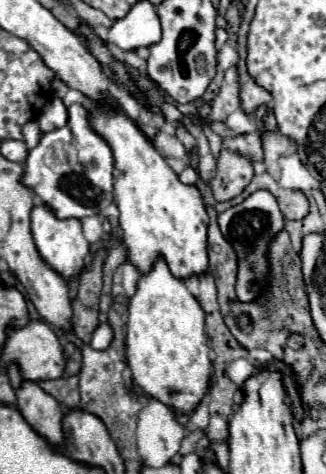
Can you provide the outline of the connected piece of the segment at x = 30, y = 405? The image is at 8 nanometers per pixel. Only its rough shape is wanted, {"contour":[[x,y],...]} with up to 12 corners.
{"contour":[[38,382],[16,390],[26,422],[62,444],[62,406]]}

